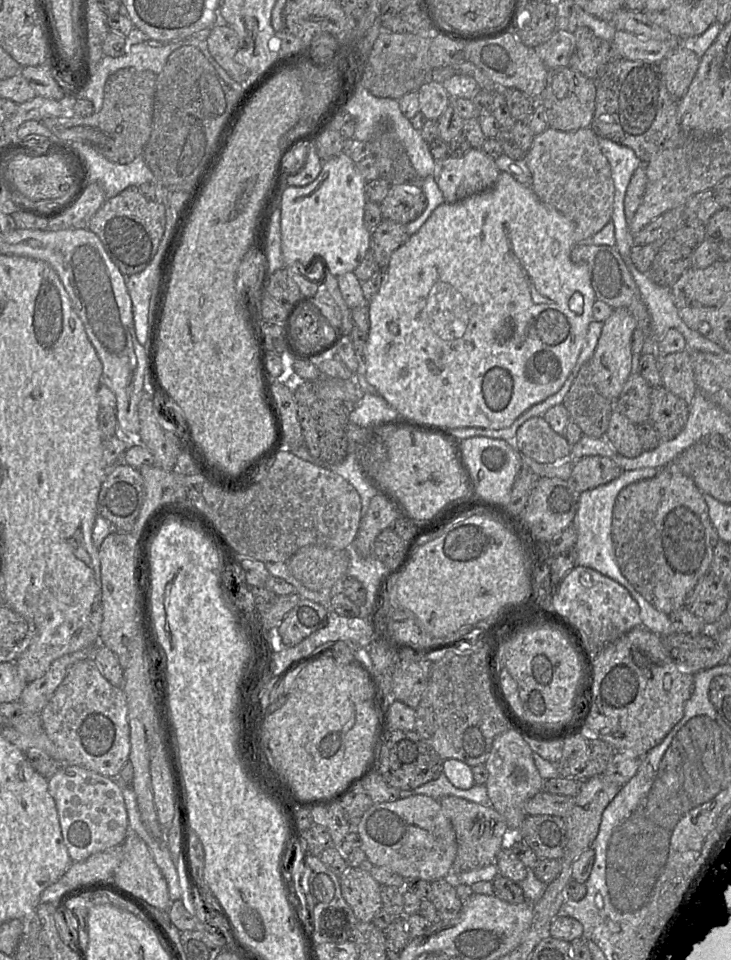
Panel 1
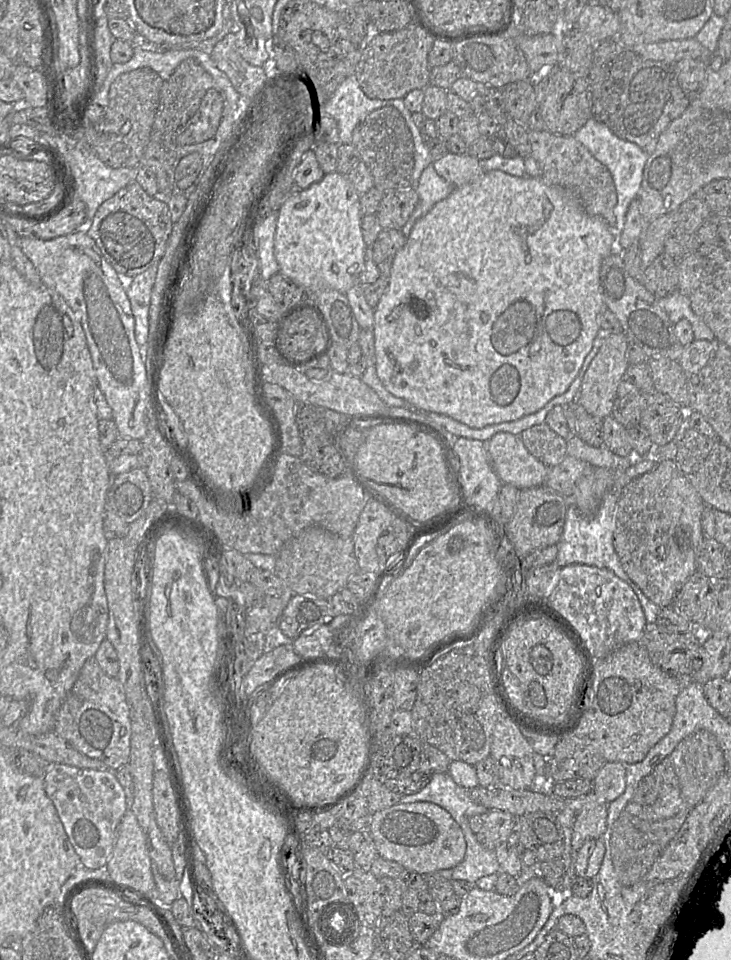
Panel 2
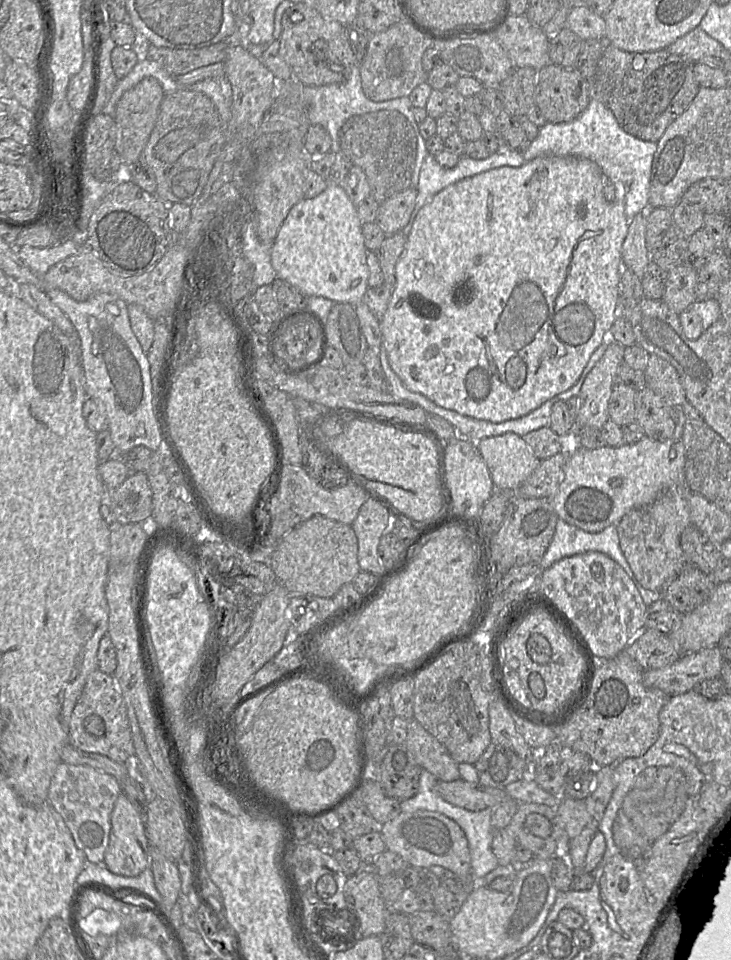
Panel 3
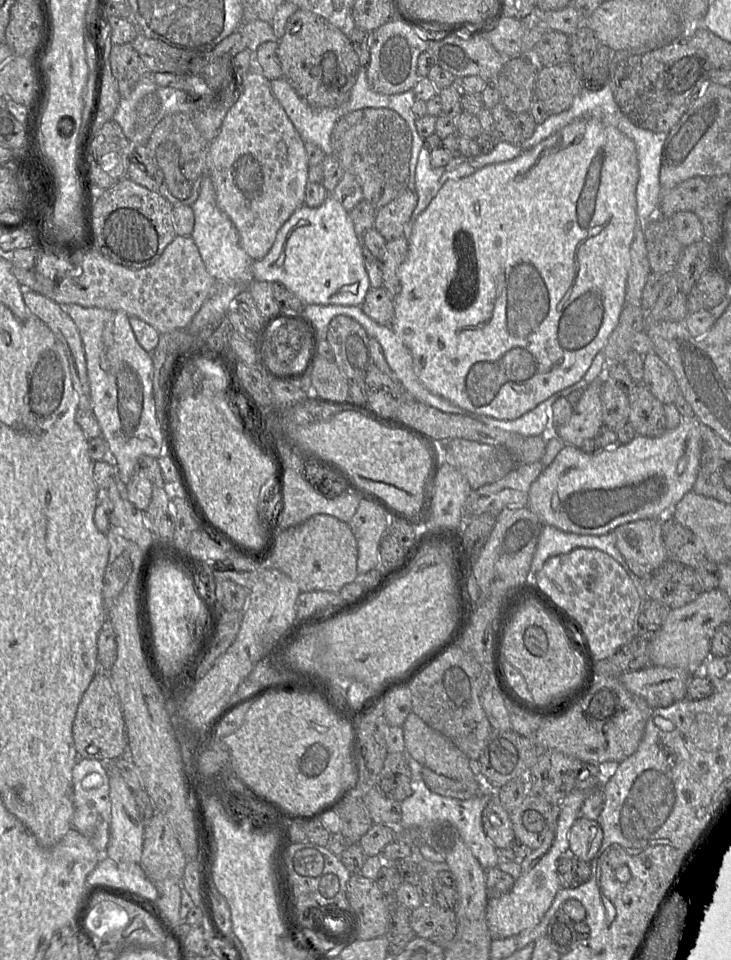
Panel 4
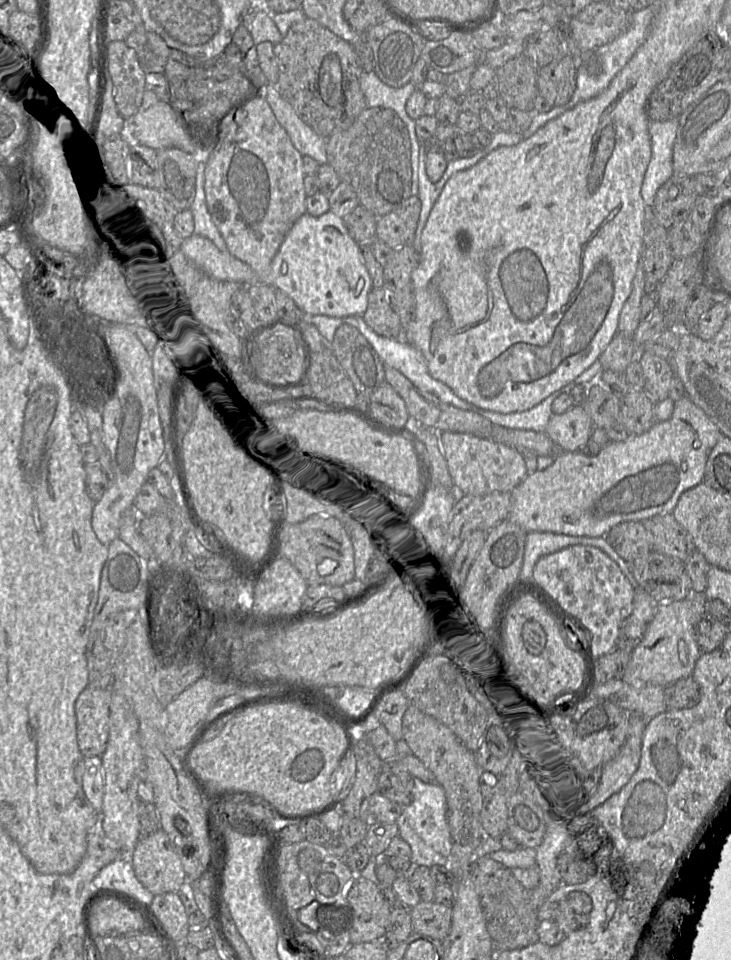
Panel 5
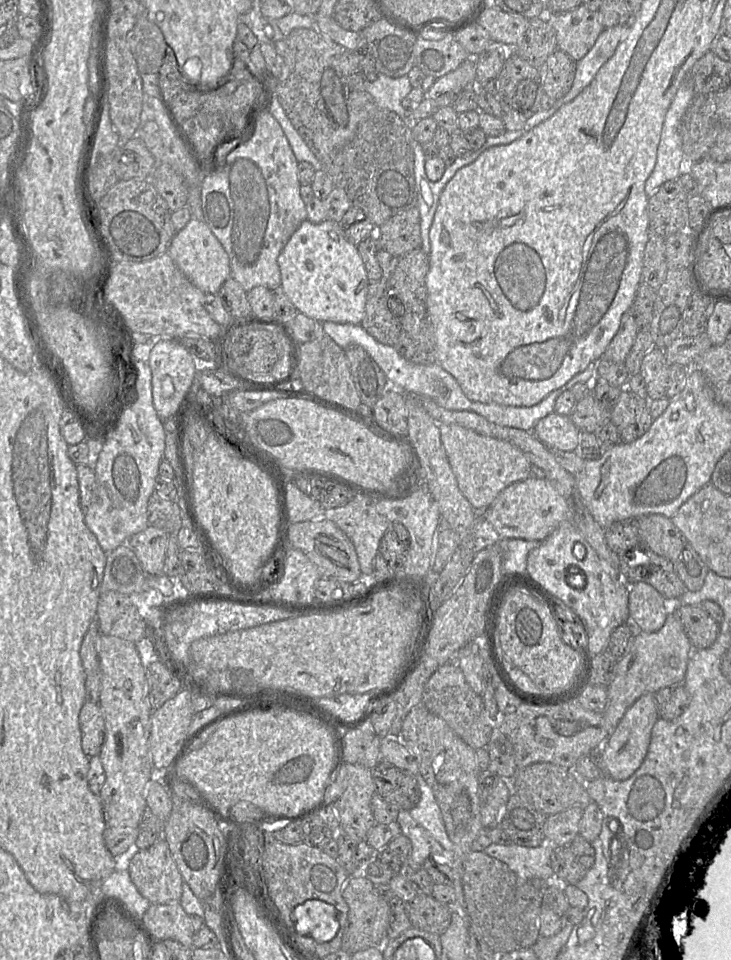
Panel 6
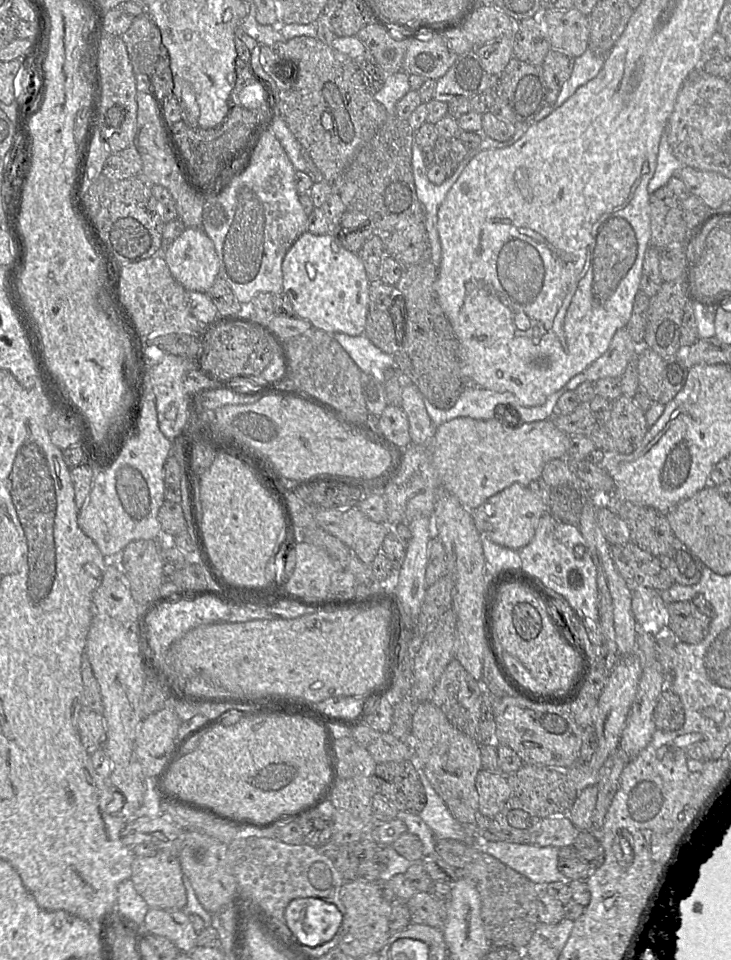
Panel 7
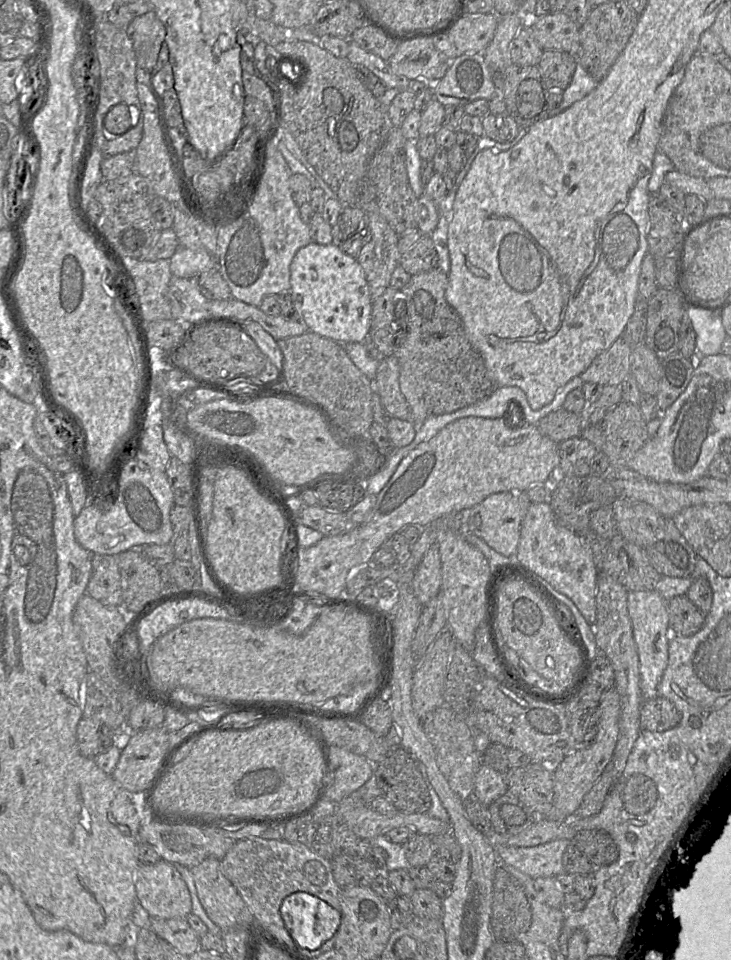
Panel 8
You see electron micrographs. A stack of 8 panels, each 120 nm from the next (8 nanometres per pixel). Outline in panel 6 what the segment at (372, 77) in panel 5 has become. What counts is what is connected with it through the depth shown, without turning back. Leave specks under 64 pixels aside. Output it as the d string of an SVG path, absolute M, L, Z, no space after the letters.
M378 73L373 82L365 80L365 89L372 95L379 109L388 109L396 113L405 124L413 124L412 117L407 117L402 107L402 100L412 90L408 76L391 78Z

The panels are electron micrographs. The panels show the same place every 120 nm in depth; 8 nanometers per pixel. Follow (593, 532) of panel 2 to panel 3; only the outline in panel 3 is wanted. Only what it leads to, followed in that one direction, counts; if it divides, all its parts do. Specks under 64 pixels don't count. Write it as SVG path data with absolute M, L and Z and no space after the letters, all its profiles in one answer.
M559 519L556 524L555 533L552 538L552 541L550 542L547 548L547 551L545 552L545 554L543 555L540 561L540 569L546 570L549 567L551 567L554 563L556 563L557 561L565 557L570 557L570 556L583 554L587 552L601 552L609 556L617 564L619 564L624 569L626 574L629 576L633 584L635 585L646 607L649 607L656 600L662 599L661 593L651 592L651 591L646 590L636 579L627 560L624 557L624 554L622 553L620 549L620 543L619 543L619 537L618 537L616 524L612 524L599 532L590 533L576 526L573 526L565 522L564 520Z

